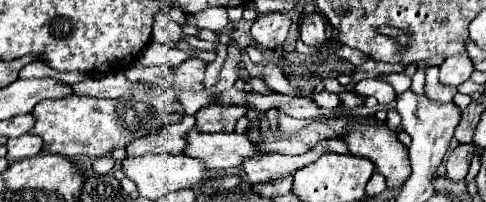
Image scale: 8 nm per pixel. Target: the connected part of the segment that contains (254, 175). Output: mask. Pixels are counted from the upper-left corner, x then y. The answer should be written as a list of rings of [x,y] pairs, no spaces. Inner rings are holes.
[[[333,138],[321,141],[317,147],[305,154],[297,155],[297,157],[289,157],[289,155],[255,155],[255,157],[243,159],[239,169],[241,169],[241,173],[247,175],[247,179],[251,183],[265,183],[269,179],[289,175],[289,173],[293,173],[293,171],[302,168],[303,165],[307,165],[307,163],[315,162],[327,151],[349,154],[344,140]]]

